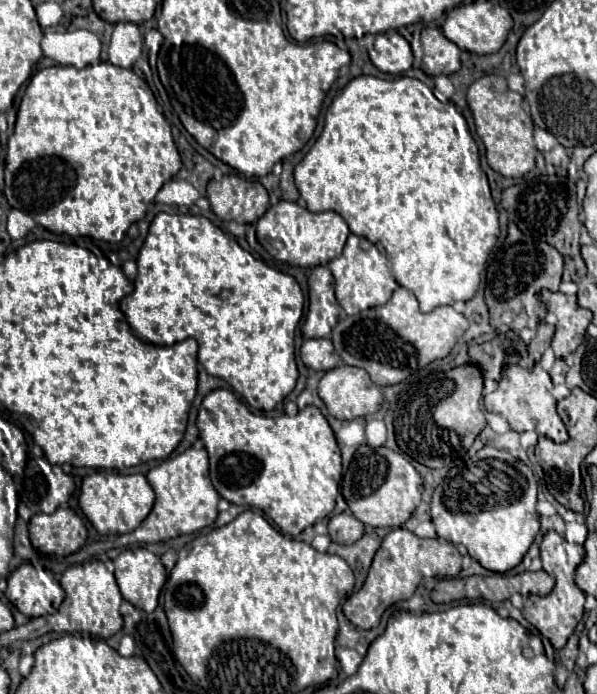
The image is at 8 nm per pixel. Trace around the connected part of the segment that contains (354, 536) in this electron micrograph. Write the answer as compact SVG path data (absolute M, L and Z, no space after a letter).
M342 512L330 518L328 536L336 544L354 544L364 536L364 524L356 520L350 512Z

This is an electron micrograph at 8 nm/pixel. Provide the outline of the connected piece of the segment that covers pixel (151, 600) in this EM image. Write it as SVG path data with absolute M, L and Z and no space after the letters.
M146 548L124 550L116 560L116 582L124 600L144 612L158 606L160 592L166 582L166 570L160 558Z

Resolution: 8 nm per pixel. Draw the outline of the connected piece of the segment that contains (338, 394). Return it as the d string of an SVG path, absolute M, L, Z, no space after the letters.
M346 364L336 366L322 376L322 380L318 384L318 394L324 400L328 412L340 420L342 418L352 420L352 418L374 414L374 412L378 412L378 408L382 404L382 388L370 380L366 370L356 368L356 366L346 366Z

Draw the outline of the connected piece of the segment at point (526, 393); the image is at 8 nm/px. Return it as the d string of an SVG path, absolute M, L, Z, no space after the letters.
M536 364L532 370L524 370L520 366L506 366L502 372L502 380L498 382L498 388L492 394L484 396L484 408L488 412L502 414L510 428L520 430L536 430L542 436L548 436L554 442L566 442L568 432L562 424L560 416L556 414L556 398L552 396L552 380L550 374Z

